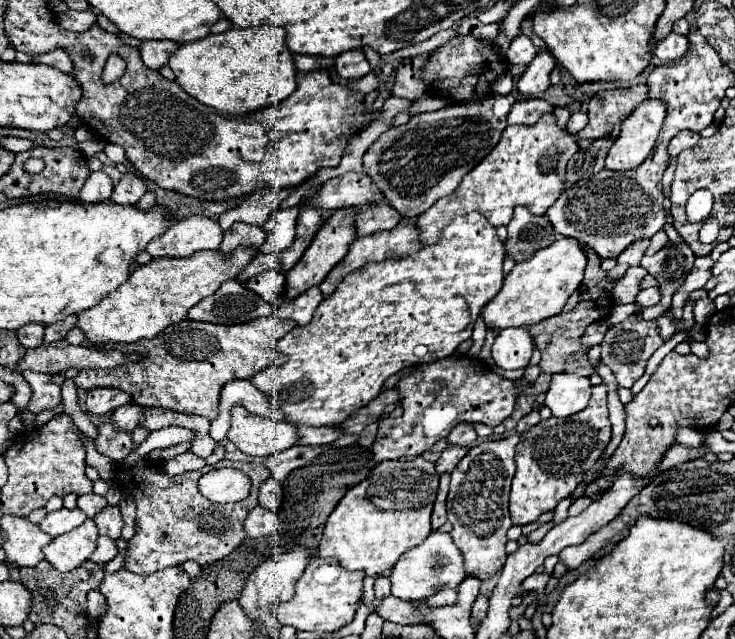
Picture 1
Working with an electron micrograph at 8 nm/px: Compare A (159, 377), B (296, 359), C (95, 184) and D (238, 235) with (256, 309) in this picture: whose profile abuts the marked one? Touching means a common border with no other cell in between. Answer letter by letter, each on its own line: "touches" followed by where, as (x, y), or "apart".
A: touches (228, 324)
B: apart
C: apart
D: apart

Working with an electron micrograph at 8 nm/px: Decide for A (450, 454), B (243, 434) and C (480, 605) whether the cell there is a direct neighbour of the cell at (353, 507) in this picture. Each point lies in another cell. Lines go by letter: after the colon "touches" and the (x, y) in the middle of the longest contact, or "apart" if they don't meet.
A: touches (435, 471)
B: apart
C: apart

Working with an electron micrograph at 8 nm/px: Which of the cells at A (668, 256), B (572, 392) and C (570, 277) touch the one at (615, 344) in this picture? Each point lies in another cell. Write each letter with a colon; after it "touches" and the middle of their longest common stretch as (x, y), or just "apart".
A: touches (642, 315)
B: apart
C: apart

